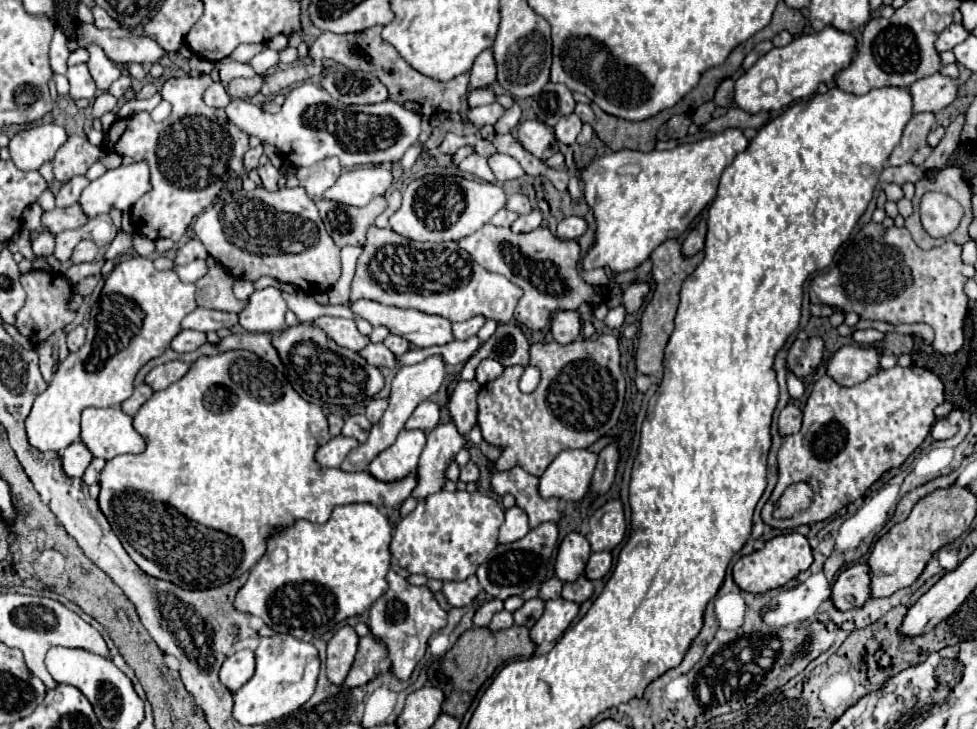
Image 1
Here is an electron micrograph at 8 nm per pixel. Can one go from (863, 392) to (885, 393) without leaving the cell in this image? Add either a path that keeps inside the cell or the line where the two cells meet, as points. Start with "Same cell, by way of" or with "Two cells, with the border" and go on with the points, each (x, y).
Same cell, by way of (873, 397)

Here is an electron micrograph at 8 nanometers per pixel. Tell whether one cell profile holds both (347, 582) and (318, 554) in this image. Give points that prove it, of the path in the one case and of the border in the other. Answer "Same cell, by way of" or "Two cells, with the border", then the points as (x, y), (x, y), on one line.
Same cell, by way of (335, 570)

